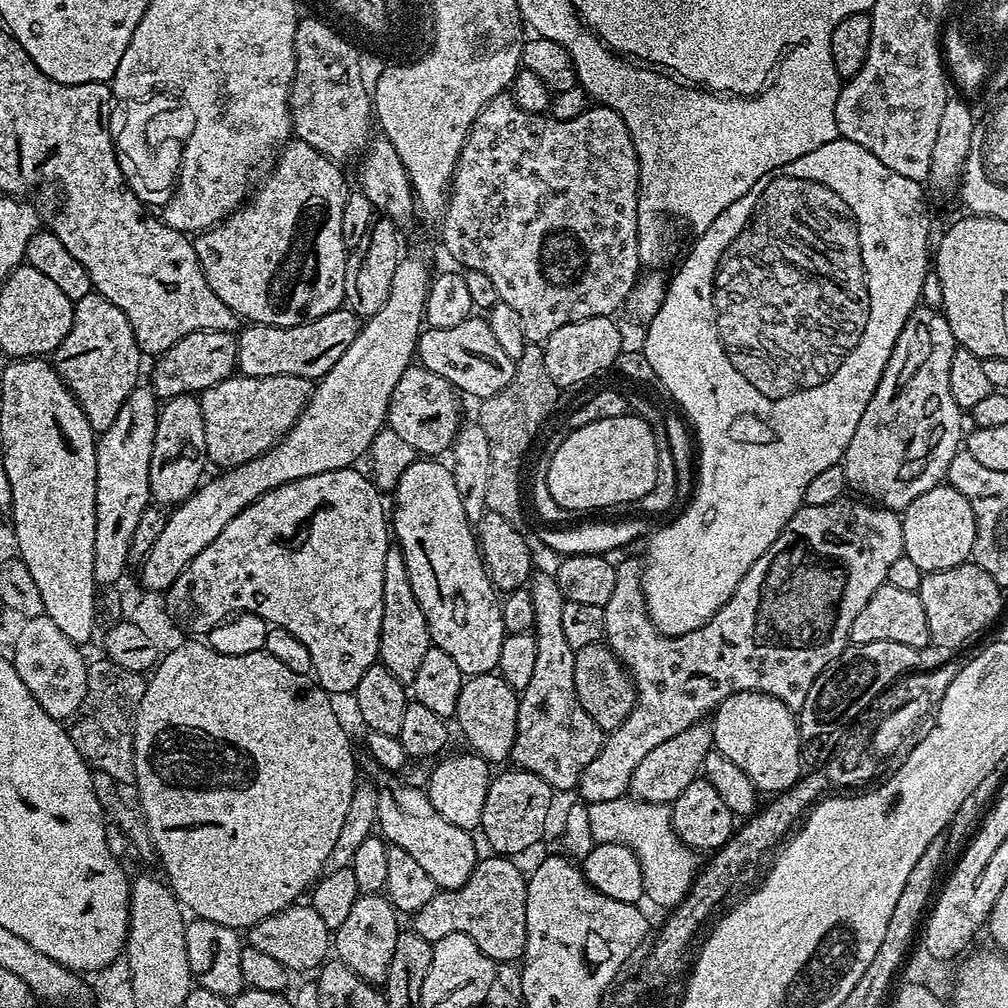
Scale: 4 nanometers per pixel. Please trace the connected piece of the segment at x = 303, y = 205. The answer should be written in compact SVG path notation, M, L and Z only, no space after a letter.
M295 138L284 145L271 168L272 173L261 182L256 193L253 191L219 224L199 233L194 243L210 290L214 290L241 321L289 328L322 318L322 314L330 314L344 304L349 249L342 238L342 210L350 188L344 185L341 165Z

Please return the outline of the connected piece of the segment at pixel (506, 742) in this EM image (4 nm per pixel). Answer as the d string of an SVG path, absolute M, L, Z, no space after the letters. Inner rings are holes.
M496 672L467 677L458 694L458 706L454 724L460 727L464 740L475 755L487 760L489 765L500 766L512 754L514 734L518 726L520 696L517 689L509 686Z

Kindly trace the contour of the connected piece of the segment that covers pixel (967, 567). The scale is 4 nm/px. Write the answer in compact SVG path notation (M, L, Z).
M965 562L950 570L925 572L918 593L922 610L926 610L926 626L930 626L930 641L940 648L960 648L983 628L988 628L1004 608L1005 593L975 562Z

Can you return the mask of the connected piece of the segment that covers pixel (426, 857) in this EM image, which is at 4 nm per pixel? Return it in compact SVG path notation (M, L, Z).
M388 784L378 791L378 832L389 845L406 850L426 874L434 878L437 889L449 892L462 886L472 877L478 859L472 832L446 822L434 806L430 806L427 791L411 788L408 784Z

